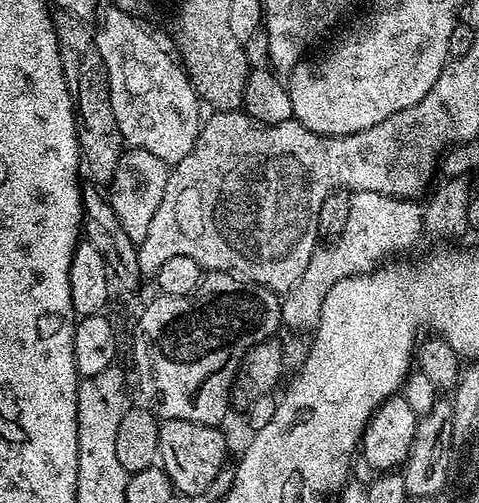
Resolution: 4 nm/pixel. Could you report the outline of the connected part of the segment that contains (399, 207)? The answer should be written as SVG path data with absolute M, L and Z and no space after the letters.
M357 191L355 194L352 195L352 204L350 205L350 217L346 220L346 229L342 229L342 233L336 239L331 240L327 245L320 245L317 246L316 252L310 257L310 265L306 265L306 273L302 273L302 277L300 280L294 284L294 286L286 292L283 296L281 305L280 305L280 322L283 324L285 328L289 327L292 331L308 331L307 333L315 332L316 326L318 325L318 317L322 313L322 301L326 301L326 293L330 293L330 289L334 289L334 285L338 285L338 281L342 281L343 279L353 279L355 275L365 275L367 271L375 271L377 267L381 266L385 261L391 260L393 257L391 255L396 255L399 251L408 251L411 249L412 246L416 243L416 238L421 238L422 232L424 230L424 212L422 210L421 204L419 202L410 200L410 199L395 199L394 197L390 197L389 195L383 195L382 193L370 193L369 191Z

